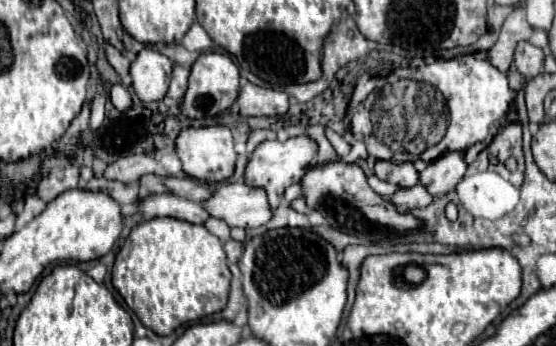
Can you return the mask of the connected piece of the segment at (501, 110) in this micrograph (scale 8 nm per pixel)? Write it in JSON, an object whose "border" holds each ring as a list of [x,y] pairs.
{"border":[[[463,55],[449,61],[441,59],[425,67],[419,67],[417,81],[429,81],[431,85],[435,85],[443,93],[451,111],[447,135],[437,147],[433,147],[435,155],[441,155],[447,151],[465,151],[471,145],[485,141],[495,131],[495,125],[503,123],[517,95],[509,87],[505,73],[501,73],[489,61],[479,61],[473,55]]]}

